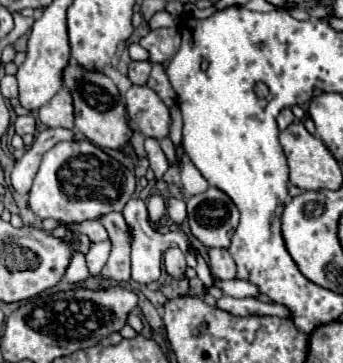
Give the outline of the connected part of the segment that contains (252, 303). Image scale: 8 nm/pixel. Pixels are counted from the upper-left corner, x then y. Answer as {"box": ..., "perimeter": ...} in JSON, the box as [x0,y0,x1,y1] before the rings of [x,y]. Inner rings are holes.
{"box":[216,296,290,318],"perimeter":[[[222,296],[216,304],[220,310],[230,312],[234,316],[280,316],[288,318],[290,310],[282,304],[272,304],[260,298],[232,298],[232,296]]]}

